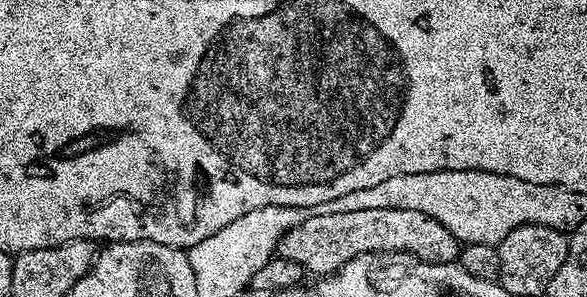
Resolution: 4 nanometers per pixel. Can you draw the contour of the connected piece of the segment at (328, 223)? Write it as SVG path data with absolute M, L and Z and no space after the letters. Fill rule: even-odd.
M341 210L331 214L311 214L307 222L290 227L282 236L278 244L278 255L289 261L295 261L306 270L306 273L314 276L326 276L338 271L353 257L363 255L365 252L380 254L380 252L410 252L429 264L454 263L455 248L454 238L447 238L443 230L429 224L413 224L407 216L399 216L399 222L395 218L387 216L375 216L374 220L363 218L363 214Z

